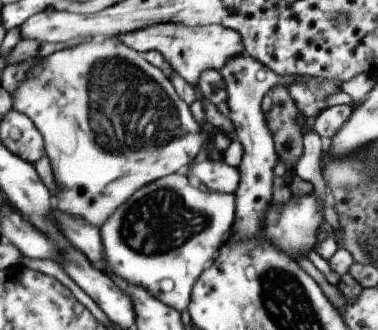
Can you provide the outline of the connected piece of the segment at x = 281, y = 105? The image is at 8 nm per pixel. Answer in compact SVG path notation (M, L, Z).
M284 86L272 87L270 92L271 97L271 108L269 112L263 114L265 118L265 124L271 136L273 138L273 146L275 146L275 152L278 156L279 161L285 162L285 164L291 164L292 168L297 164L297 160L301 158L303 152L303 144L301 144L301 126L297 124L297 108L293 104L293 100L289 98L289 92Z

